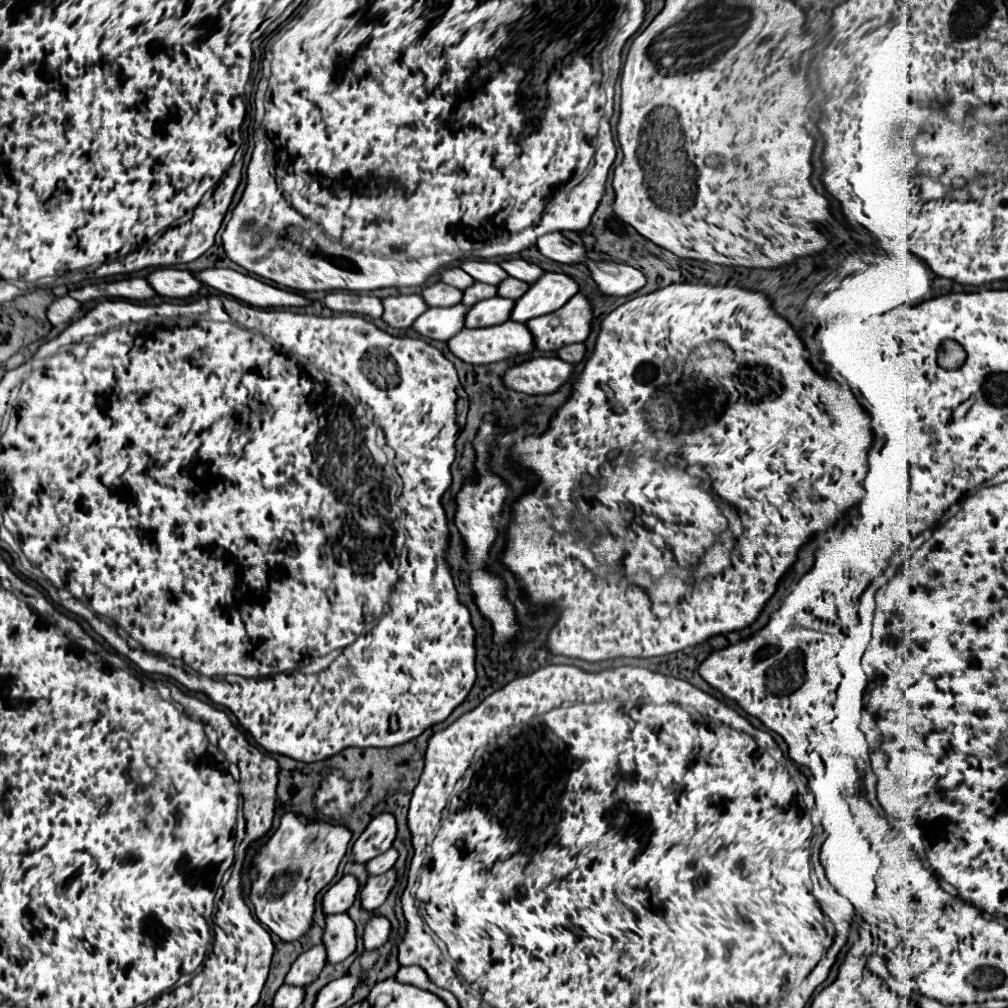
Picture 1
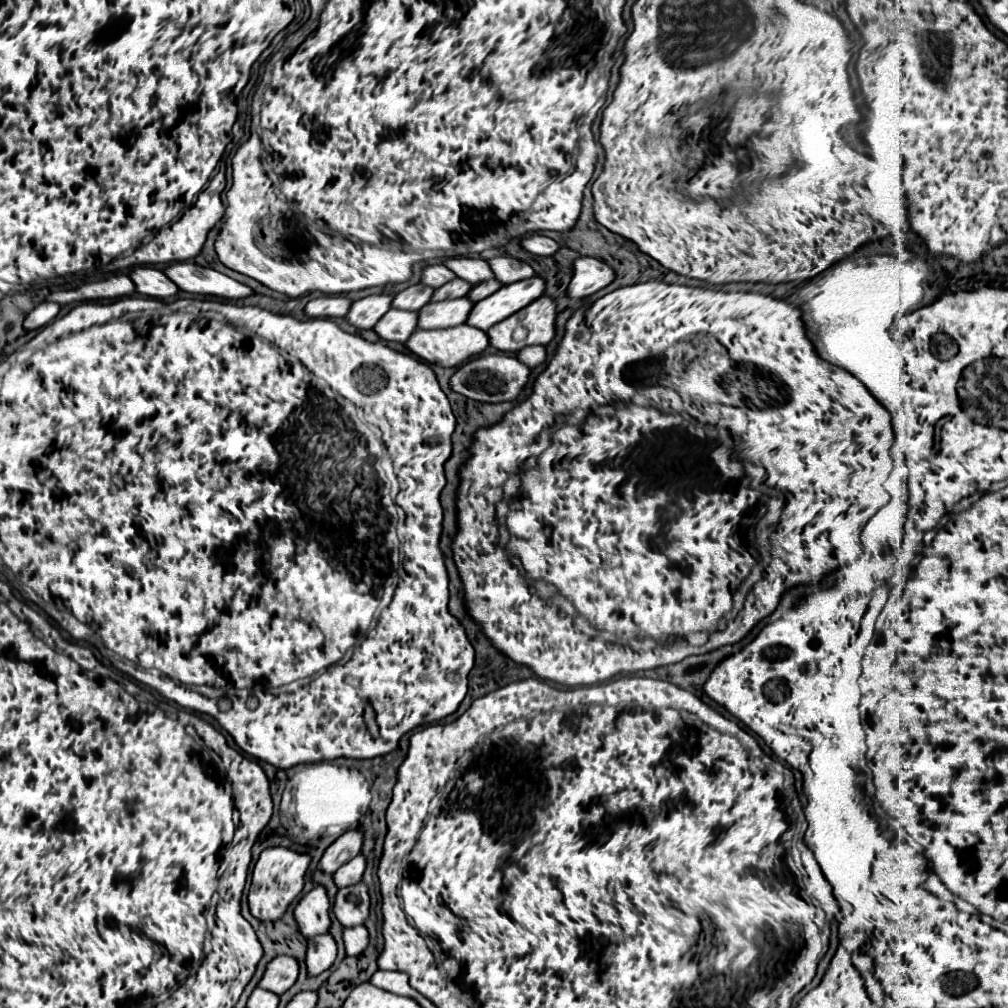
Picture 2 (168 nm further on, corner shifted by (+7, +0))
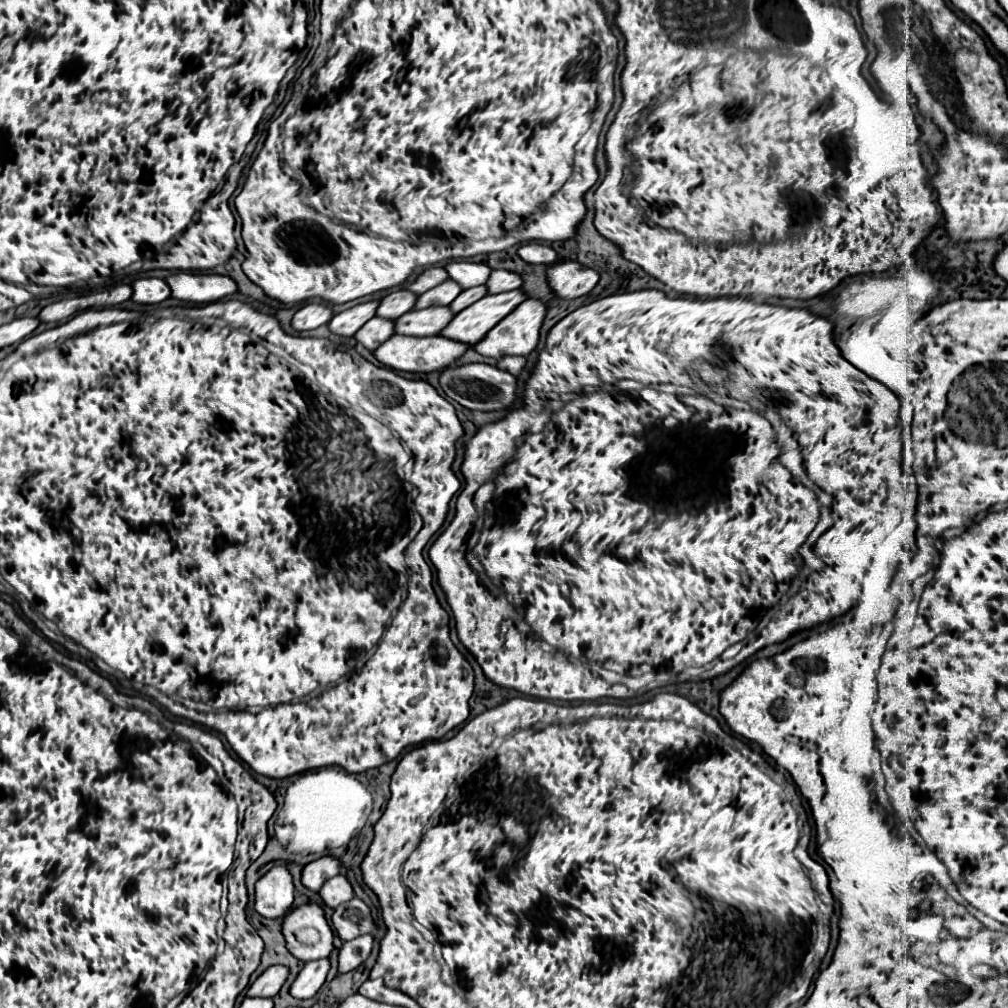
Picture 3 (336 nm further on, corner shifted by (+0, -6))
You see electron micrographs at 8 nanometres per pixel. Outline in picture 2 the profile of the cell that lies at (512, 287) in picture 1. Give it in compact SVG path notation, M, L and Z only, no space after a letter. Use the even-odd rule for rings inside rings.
M484 280L482 284L474 284L474 286L470 288L470 292L466 294L466 298L472 300L472 302L478 302L478 300L490 296L492 292L496 292L500 286L502 286L502 284L500 284L498 280Z

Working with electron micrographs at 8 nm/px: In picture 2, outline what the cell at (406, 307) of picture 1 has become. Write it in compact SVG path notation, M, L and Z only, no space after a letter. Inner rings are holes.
M372 294L360 298L350 306L346 320L356 328L372 328L380 320L380 316L390 310L390 302L392 302L390 294Z

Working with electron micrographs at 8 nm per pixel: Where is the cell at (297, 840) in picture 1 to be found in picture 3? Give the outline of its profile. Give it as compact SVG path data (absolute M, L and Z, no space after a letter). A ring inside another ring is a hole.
M275 866L255 884L255 910L263 918L283 918L295 900L293 876L287 866Z

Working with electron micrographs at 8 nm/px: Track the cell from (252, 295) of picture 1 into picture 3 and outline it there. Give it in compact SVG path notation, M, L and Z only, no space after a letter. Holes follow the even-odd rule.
M177 272L167 278L171 296L183 302L209 304L219 302L237 292L237 284L223 274L199 274L199 272Z

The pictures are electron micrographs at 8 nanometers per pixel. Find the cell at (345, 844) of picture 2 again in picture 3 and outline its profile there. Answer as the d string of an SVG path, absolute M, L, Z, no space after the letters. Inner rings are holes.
M323 856L311 864L307 864L303 868L303 884L309 888L309 890L321 890L321 886L325 884L325 880L337 876L343 872L343 866L341 866L341 858L337 856Z

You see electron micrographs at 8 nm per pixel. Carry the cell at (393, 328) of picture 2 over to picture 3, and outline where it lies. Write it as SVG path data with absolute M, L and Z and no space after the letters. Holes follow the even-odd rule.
M371 318L357 334L357 342L361 342L369 350L377 350L383 342L387 342L395 334L395 322L387 318Z

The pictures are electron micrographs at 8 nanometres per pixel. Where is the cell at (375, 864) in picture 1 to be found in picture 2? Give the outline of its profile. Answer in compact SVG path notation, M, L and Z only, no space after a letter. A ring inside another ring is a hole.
M364 856L352 858L348 864L344 864L342 868L338 868L332 874L332 880L334 880L336 888L346 888L346 886L352 886L352 884L360 882L362 880L362 874L364 874L364 868L366 868Z

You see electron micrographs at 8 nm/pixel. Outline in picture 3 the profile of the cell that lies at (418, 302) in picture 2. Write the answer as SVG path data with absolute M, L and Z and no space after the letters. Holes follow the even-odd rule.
M397 290L389 296L385 296L381 300L381 306L377 308L377 316L381 318L391 318L391 320L397 320L401 314L407 314L409 310L415 308L417 304L417 294L413 294L411 290Z

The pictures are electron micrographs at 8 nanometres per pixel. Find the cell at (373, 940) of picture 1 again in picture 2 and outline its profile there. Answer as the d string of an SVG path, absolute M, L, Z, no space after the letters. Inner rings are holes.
M366 926L346 928L344 934L342 934L342 938L344 938L346 956L358 956L368 946L368 930L366 930Z

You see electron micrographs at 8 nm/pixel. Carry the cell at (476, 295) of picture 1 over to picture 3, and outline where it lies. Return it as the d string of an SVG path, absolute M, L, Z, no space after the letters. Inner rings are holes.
M449 280L449 282L443 282L441 286L433 288L431 292L425 292L421 294L419 302L417 302L417 308L427 308L427 306L433 306L433 302L453 302L459 294L461 294L461 286L457 286L457 282Z

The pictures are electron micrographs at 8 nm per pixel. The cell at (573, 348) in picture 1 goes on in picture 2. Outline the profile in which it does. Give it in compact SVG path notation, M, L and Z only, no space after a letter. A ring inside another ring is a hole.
M544 346L522 348L520 352L516 352L516 358L522 360L522 364L526 364L528 368L534 368L546 360L546 350L544 350Z

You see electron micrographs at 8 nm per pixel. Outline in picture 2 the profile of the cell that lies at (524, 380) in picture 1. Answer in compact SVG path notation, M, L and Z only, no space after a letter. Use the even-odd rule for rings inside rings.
M482 354L466 364L462 364L452 376L450 376L450 388L470 400L476 402L508 402L514 400L520 390L524 388L528 380L530 368L518 362L514 356L506 354Z

